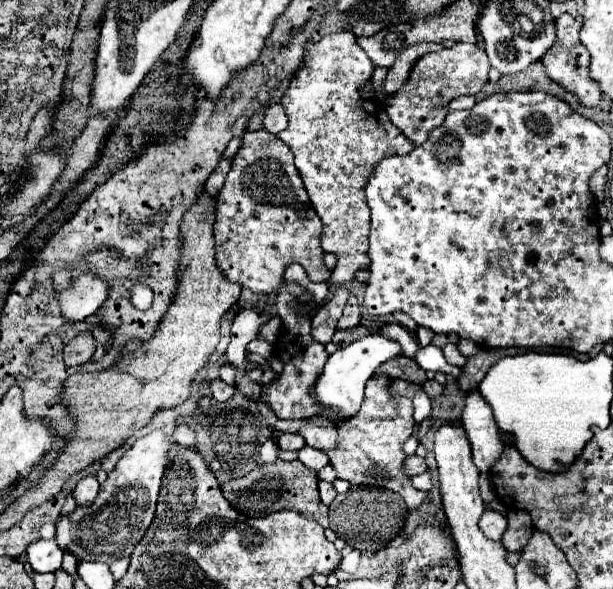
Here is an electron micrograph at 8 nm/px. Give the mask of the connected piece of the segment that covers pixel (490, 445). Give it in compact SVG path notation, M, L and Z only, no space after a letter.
M473 388L465 396L465 408L461 422L473 448L473 462L479 472L489 472L491 464L499 460L503 442L499 442L499 426L495 422L491 406L481 398L479 390Z

